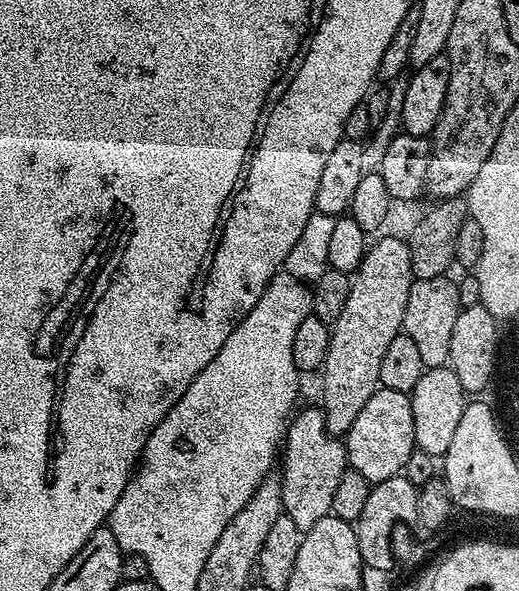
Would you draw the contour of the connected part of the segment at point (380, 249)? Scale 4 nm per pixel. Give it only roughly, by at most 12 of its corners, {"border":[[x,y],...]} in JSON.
{"border":[[407,241],[370,242],[321,370],[342,438],[380,388],[413,278]]}

